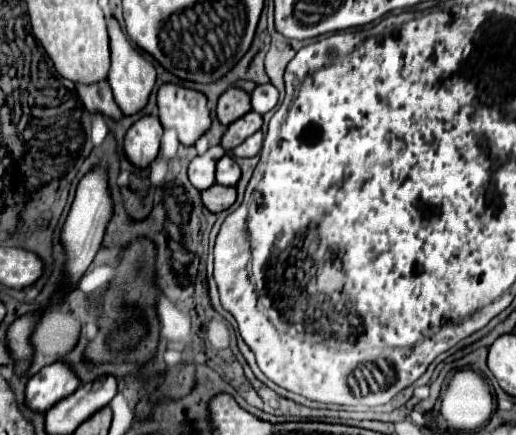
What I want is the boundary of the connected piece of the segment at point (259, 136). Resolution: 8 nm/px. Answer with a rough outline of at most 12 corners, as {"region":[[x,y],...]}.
{"region":[[262,131],[234,149],[236,157],[254,157],[264,143]]}

